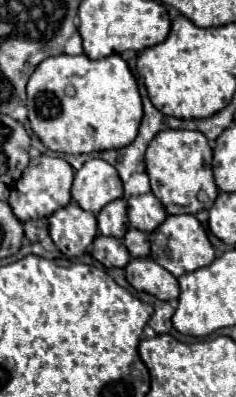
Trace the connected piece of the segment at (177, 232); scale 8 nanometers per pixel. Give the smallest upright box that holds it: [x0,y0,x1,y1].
[150,215,216,277]

